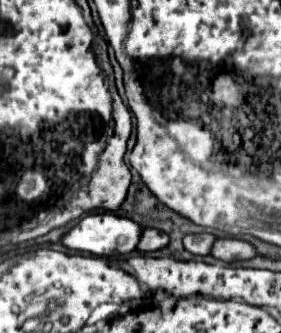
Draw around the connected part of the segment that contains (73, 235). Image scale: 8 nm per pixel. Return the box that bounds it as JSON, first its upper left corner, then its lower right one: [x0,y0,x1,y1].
[62,213,144,255]

